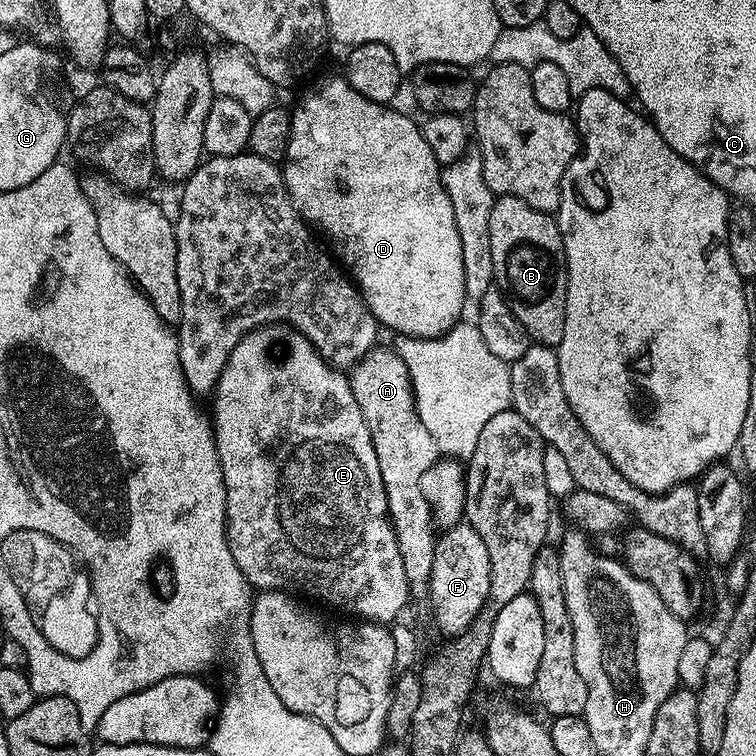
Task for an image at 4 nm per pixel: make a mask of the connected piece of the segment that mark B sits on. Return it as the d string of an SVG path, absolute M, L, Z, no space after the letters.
M496 196L490 210L490 254L494 262L492 279L514 318L535 343L560 344L568 268L564 264L564 239L560 237L559 223L549 213L534 210L518 198Z

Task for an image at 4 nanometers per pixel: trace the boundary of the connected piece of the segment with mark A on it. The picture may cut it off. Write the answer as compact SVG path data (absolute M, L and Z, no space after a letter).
M376 346L365 352L352 364L348 381L354 390L354 402L358 402L358 410L362 410L362 418L370 430L370 442L374 442L374 454L378 454L378 470L382 474L388 499L388 514L392 528L396 532L396 541L398 550L402 554L408 587L413 593L427 593L436 543L433 529L430 527L431 513L428 511L428 503L422 498L420 483L422 474L426 474L426 470L430 470L430 466L438 459L436 439L430 434L430 430L426 430L426 426L422 426L422 418L418 418L416 395L412 392L412 379L406 370L406 362L402 362L402 358L391 347Z

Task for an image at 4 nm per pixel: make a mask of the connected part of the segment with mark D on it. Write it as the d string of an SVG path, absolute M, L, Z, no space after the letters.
M340 74L314 85L292 112L292 133L288 135L288 155L282 164L284 185L288 187L292 205L299 210L305 221L317 229L320 227L336 243L335 255L339 263L350 273L351 279L360 290L365 306L368 307L368 312L375 318L377 325L384 327L385 324L390 331L400 336L413 336L416 340L435 340L437 336L449 332L463 317L460 315L464 312L466 293L462 270L462 240L458 238L458 225L454 222L454 206L450 206L450 198L446 194L444 183L440 180L441 161L437 160L434 150L430 150L430 142L426 142L420 124L400 112L395 112L394 109L395 107L379 104L358 94L358 90L354 90L354 86L350 86L350 82Z

